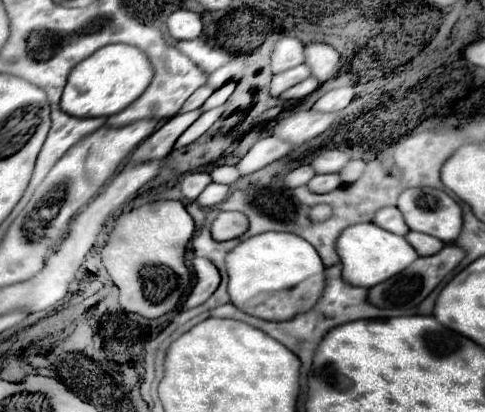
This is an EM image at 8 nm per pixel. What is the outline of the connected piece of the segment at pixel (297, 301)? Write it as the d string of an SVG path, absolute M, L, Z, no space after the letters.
M269 231L243 239L227 255L227 271L231 303L259 319L293 319L311 311L325 291L325 265L317 249L303 237L291 233Z

